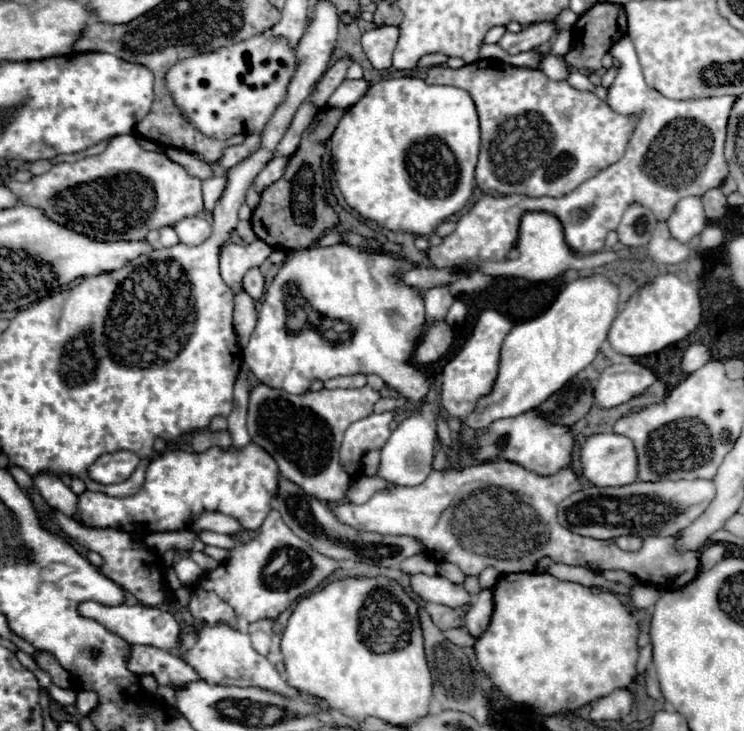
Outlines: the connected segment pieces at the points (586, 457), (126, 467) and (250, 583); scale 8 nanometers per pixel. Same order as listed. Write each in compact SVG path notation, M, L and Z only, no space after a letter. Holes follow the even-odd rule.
M595 434L581 446L583 478L595 486L627 486L637 476L633 440L619 434Z
M129 450L103 454L91 468L89 476L97 482L123 482L139 464L139 456Z
M271 510L263 526L259 528L261 534L253 538L247 544L241 544L231 550L231 560L225 564L225 568L215 568L211 572L205 572L199 580L199 588L215 592L221 600L225 600L239 618L245 618L247 622L257 622L261 618L277 618L283 610L287 610L297 598L311 594L319 590L319 586L325 582L325 578L339 568L339 564L315 550L295 536L291 528L283 522L279 512ZM279 550L289 550L289 562L279 572L265 572L271 560L277 556Z

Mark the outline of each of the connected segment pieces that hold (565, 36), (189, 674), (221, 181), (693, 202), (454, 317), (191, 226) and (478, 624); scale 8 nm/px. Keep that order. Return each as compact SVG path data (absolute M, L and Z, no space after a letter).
M561 30L551 46L551 52L557 56L565 56L571 50L571 30Z
M141 644L131 646L131 654L125 666L139 678L153 676L163 686L169 684L171 680L175 680L175 684L187 684L187 680L199 680L197 672L191 666L187 666L181 658L155 646L141 646Z
M211 176L203 182L203 200L205 200L205 210L213 210L223 188L225 188L225 182L227 178L225 176Z
M689 196L679 200L675 212L667 220L671 236L675 236L679 242L689 242L695 236L703 232L707 226L707 218L703 212L703 202L699 196Z
M455 300L445 316L445 322L447 324L461 324L465 320L465 314L467 314L467 306L461 300Z
M203 216L183 218L173 228L179 234L179 240L183 244L191 244L191 246L197 246L211 236L211 224Z
M481 590L465 614L465 628L471 632L471 636L479 638L485 632L491 620L491 612L493 612L493 590Z

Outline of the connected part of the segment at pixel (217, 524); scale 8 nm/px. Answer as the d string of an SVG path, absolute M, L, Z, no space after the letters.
M203 512L191 524L191 530L195 530L195 532L211 530L211 532L217 532L217 534L237 534L241 528L243 526L235 518L225 516L221 512Z

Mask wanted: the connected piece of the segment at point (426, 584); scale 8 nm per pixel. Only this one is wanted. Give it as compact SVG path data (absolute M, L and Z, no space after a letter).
M417 574L411 576L411 586L413 590L425 600L425 602L437 602L445 604L451 608L459 608L471 602L471 596L463 588L463 584L453 584L443 576L427 576L427 574Z

